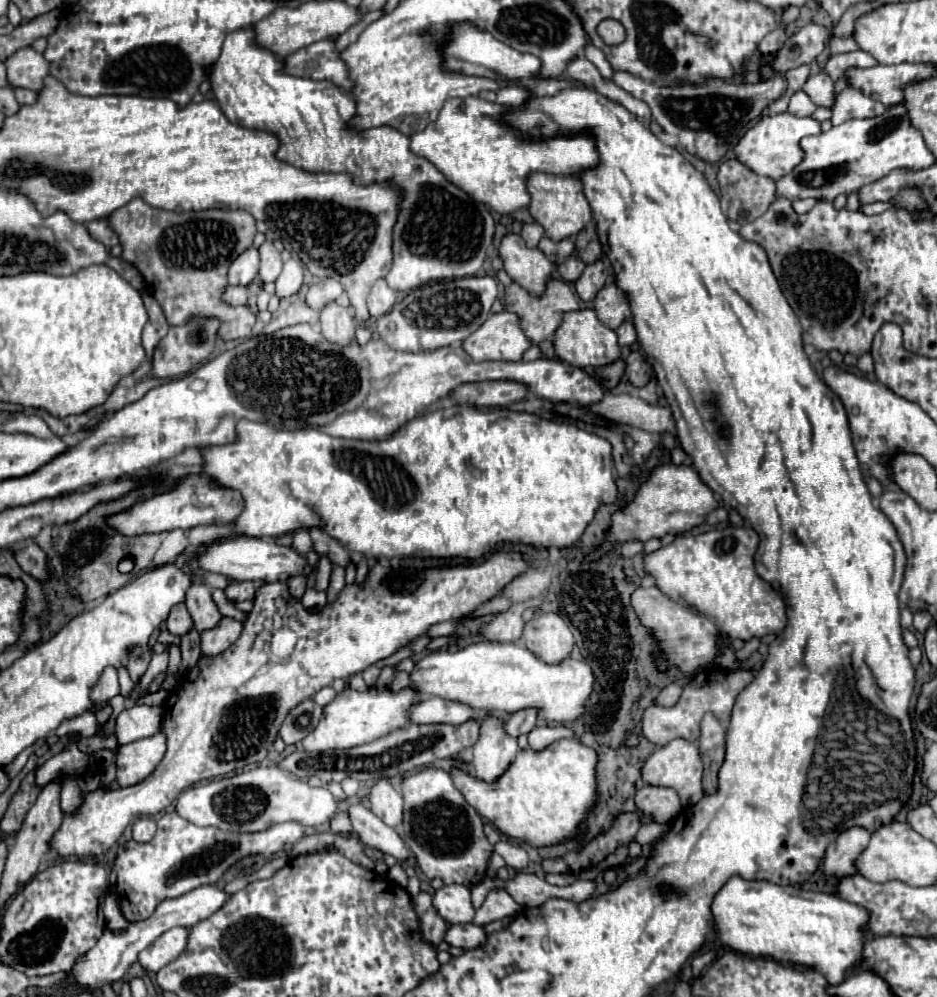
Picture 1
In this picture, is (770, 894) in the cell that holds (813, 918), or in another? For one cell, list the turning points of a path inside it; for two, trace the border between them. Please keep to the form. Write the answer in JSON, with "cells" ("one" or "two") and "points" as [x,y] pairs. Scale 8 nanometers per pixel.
{"cells":"one","points":[[790,916]]}

